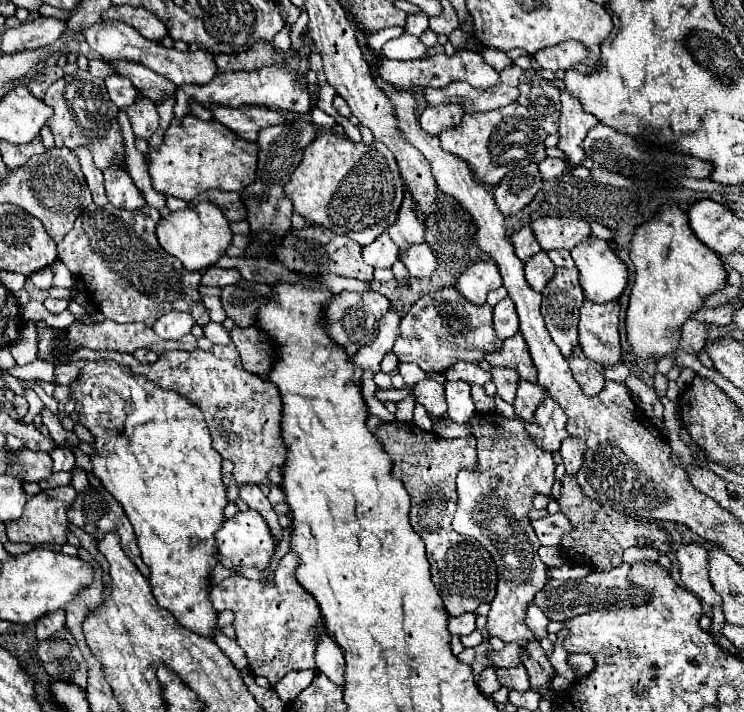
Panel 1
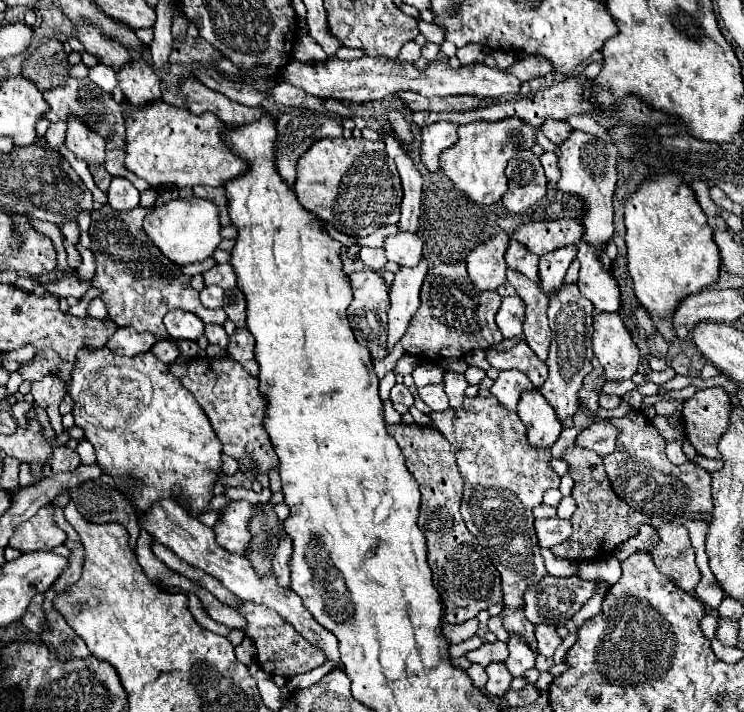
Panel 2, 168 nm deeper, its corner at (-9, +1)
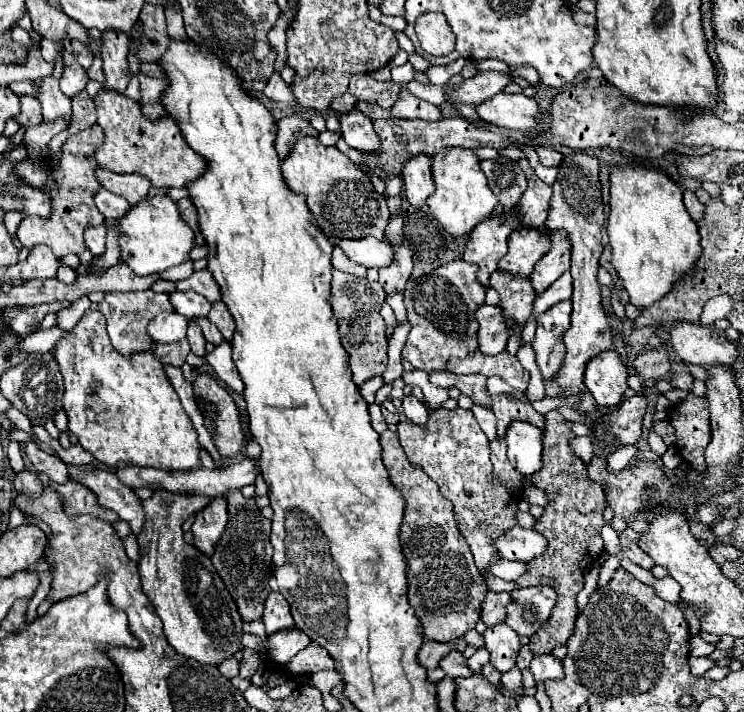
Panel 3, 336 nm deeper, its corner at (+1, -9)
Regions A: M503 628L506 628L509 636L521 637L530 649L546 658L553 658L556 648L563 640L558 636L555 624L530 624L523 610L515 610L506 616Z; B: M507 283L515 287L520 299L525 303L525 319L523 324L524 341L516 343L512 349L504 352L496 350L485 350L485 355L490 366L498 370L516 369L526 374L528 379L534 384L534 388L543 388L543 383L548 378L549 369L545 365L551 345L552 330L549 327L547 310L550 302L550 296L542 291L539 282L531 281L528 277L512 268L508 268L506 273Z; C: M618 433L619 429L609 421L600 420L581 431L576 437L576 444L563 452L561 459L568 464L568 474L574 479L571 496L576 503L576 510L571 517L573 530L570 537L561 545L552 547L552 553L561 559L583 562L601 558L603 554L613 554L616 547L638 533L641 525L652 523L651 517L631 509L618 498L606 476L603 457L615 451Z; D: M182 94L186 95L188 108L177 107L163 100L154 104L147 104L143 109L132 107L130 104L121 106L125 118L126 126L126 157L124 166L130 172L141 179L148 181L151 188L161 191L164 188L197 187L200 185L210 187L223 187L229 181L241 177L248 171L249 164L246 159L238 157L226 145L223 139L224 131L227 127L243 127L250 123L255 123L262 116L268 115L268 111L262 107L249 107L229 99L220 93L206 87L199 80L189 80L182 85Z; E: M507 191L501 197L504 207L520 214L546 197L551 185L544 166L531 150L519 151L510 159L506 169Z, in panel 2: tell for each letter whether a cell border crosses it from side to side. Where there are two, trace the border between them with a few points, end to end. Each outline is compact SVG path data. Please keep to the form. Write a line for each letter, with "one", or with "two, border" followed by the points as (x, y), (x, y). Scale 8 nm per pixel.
A: two, border (535, 624), (533, 628), (534, 639), (539, 653)
B: two, border (525, 339), (529, 348), (544, 364)
C: two, border (576, 444), (594, 450), (602, 458)
D: two, border (186, 109), (195, 114), (207, 111), (212, 112), (228, 126)
E: one

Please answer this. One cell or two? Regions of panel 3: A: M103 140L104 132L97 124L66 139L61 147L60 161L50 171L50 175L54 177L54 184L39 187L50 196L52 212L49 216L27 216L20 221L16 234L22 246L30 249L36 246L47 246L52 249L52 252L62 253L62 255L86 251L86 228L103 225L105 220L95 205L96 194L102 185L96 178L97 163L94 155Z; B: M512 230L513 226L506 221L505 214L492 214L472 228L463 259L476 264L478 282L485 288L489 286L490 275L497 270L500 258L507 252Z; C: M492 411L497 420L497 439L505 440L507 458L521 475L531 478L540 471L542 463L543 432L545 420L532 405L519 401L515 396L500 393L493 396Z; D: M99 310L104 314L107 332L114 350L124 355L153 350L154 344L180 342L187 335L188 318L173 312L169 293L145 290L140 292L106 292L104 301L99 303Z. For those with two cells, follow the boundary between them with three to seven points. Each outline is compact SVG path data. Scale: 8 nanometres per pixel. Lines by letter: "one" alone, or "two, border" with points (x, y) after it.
A: one
B: one
C: two, border (542, 432), (530, 422), (514, 420), (506, 429), (505, 439)
D: two, border (172, 312), (160, 312), (146, 325), (147, 334), (154, 343)

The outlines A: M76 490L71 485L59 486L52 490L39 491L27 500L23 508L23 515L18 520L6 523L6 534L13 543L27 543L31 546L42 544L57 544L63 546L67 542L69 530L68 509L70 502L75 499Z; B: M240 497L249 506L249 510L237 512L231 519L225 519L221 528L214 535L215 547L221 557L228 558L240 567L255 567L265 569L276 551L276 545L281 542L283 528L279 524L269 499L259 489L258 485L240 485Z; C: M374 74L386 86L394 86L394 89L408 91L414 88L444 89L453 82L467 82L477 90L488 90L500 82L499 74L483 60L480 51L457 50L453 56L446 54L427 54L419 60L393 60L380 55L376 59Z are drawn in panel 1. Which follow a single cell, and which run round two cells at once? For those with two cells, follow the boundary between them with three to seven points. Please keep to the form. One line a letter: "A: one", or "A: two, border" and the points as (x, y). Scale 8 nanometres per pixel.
A: one
B: two, border (249, 509), (254, 509), (263, 518), (276, 544)
C: one

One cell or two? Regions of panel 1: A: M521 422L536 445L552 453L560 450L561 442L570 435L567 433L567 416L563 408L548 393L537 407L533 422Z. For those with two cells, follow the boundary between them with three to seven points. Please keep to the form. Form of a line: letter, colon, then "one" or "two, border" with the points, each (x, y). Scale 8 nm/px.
A: one

